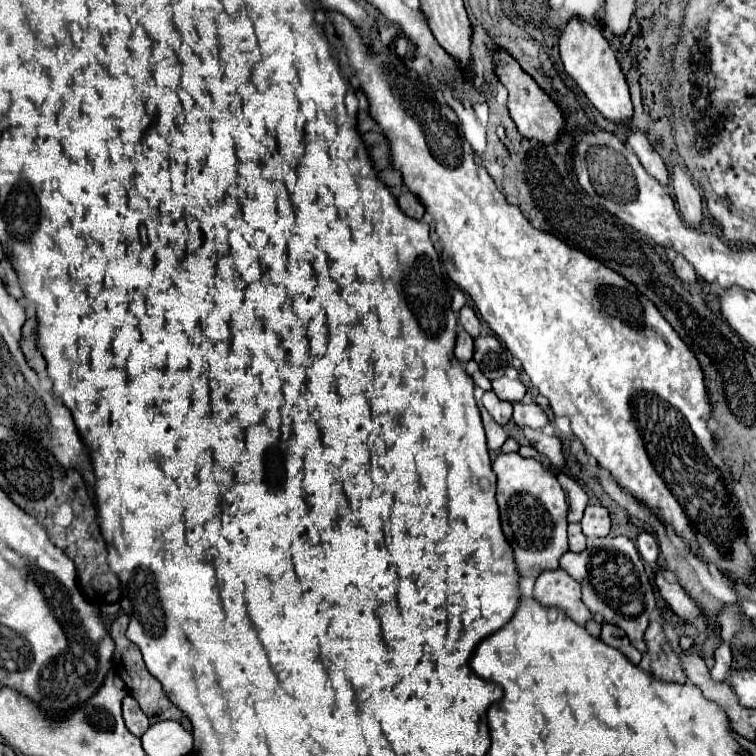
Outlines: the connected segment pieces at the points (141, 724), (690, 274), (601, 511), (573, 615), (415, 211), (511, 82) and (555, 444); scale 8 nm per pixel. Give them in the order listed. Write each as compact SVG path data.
M128 695L122 703L122 711L124 711L124 721L126 721L126 727L136 735L136 737L142 737L146 733L146 729L150 727L148 719L144 717L142 709L138 707L138 703Z
M666 249L666 255L668 255L670 263L672 263L672 269L674 269L676 277L678 277L682 283L694 283L694 281L696 281L696 273L694 273L692 265L690 265L682 255L678 255L678 253L670 251L670 249Z
M600 503L588 505L582 519L582 531L586 537L606 537L610 533L608 509Z
M546 571L536 579L534 599L544 607L562 609L578 625L586 625L594 615L580 599L580 585L566 571Z
M406 189L402 191L402 195L398 197L398 207L400 207L400 211L404 211L408 217L412 217L412 219L422 219L422 215L424 215L424 207L422 207L422 203L418 201L418 197L414 197L412 193L408 193Z
M498 49L494 53L494 73L498 81L508 89L508 111L520 135L536 139L536 141L546 141L546 143L556 141L566 123L560 107L556 107L550 101L550 97L538 87L538 83L524 69L520 69L518 61L514 61L510 53L506 53L506 49Z
M526 427L524 433L526 433L528 441L532 443L532 447L536 447L542 455L546 455L554 467L562 469L562 465L564 465L564 455L562 455L562 443L560 443L558 437L548 437L548 435L544 435L542 431L530 429L530 427Z

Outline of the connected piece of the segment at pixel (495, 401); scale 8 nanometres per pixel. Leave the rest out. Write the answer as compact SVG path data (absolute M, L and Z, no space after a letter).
M494 391L484 393L482 405L488 409L488 413L492 415L492 419L494 419L498 425L506 425L506 423L510 421L510 417L512 417L512 403L498 399Z

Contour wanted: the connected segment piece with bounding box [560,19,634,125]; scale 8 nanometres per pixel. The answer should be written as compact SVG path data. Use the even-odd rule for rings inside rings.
M570 21L560 37L560 57L564 63L566 73L576 81L576 85L584 91L588 101L610 121L618 125L626 125L632 119L632 101L630 91L624 79L624 73L616 61L614 51L610 49L608 41L604 39L602 31L586 25L586 21Z

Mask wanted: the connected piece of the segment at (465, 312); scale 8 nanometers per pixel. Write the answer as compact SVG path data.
M464 305L462 307L462 311L460 311L460 323L462 323L462 327L464 327L464 331L468 333L468 335L472 335L472 337L476 337L478 333L480 333L480 321L478 321L478 317L476 317L476 313L468 307L468 305Z

